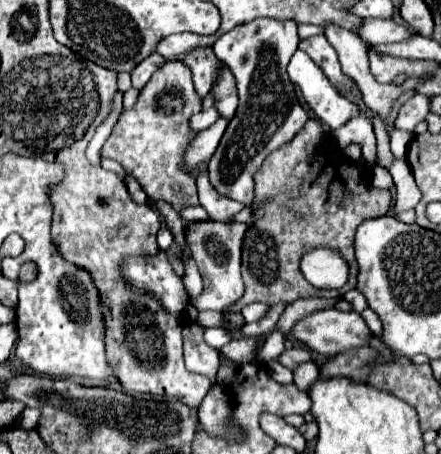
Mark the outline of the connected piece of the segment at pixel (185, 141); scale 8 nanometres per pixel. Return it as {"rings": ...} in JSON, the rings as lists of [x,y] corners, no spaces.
{"rings":[[[169,61],[141,89],[137,103],[123,111],[101,153],[129,169],[139,179],[147,195],[167,201],[177,213],[181,213],[183,207],[199,205],[195,177],[183,171],[183,153],[195,137],[189,127],[189,119],[199,111],[201,97],[193,87],[191,69],[183,63]]]}

